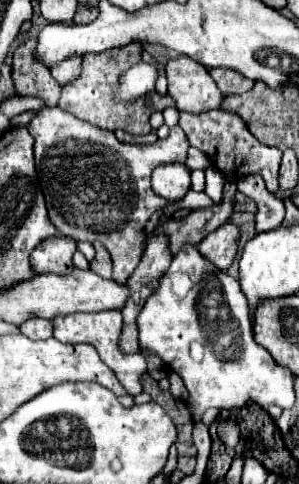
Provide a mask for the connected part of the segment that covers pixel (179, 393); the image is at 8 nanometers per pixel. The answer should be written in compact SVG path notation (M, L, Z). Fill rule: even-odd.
M170 372L168 375L170 381L169 391L174 398L186 401L189 397L189 393L182 382L182 379L175 372Z

